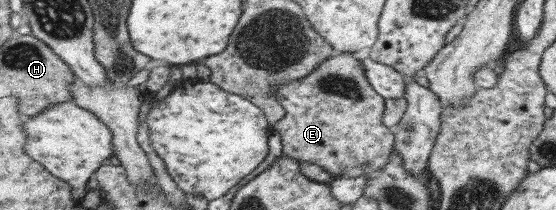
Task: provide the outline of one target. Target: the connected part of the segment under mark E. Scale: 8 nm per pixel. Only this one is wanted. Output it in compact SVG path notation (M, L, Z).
M335 52L309 77L288 82L279 89L277 96L282 107L286 109L286 115L273 129L281 137L283 154L293 156L301 162L319 164L336 178L354 179L361 175L372 175L387 165L394 155L391 154L393 148L396 151L396 136L384 124L386 99L369 83L363 67L363 56L361 53Z

